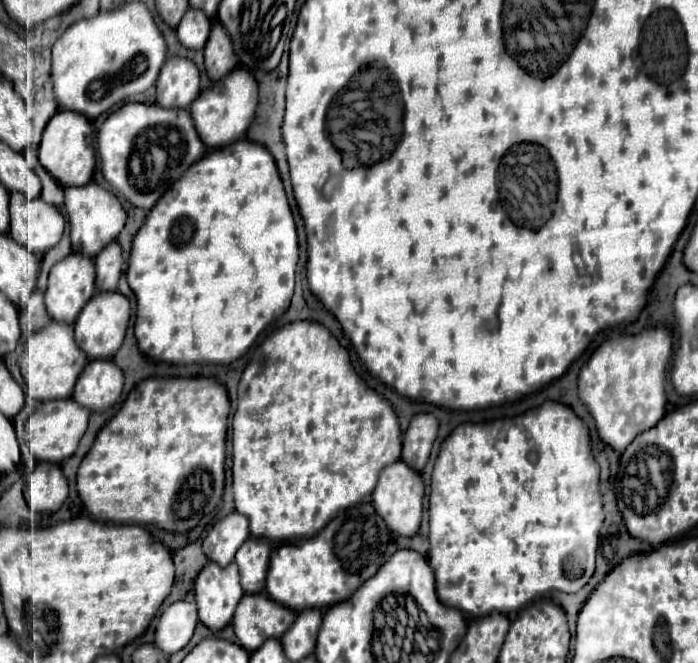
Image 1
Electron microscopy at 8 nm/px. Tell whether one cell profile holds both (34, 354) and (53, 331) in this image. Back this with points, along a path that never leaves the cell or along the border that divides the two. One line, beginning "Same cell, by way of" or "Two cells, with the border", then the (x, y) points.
Same cell, by way of (43, 343)

